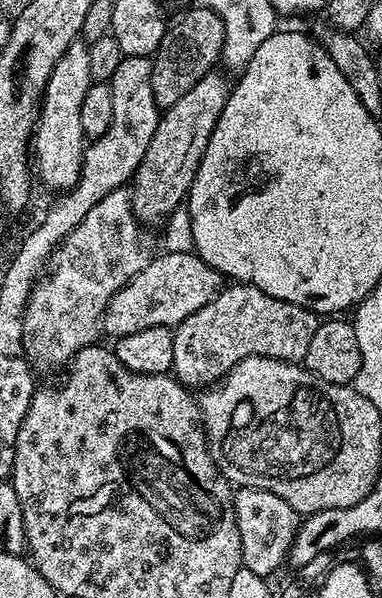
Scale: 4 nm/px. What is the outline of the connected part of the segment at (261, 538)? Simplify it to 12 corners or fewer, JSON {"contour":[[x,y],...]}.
{"contour":[[237,487],[242,566],[285,567],[301,517],[270,490]]}

